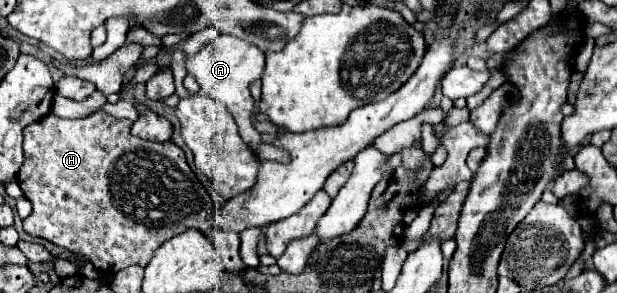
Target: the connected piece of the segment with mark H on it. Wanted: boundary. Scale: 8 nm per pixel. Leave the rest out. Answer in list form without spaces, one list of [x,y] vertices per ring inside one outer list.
[[[102,109],[86,119],[62,119],[50,113],[42,117],[42,121],[28,125],[22,131],[26,165],[22,165],[18,173],[18,185],[34,211],[24,219],[24,231],[30,237],[42,237],[58,247],[82,253],[102,275],[114,275],[130,265],[144,267],[164,241],[186,229],[198,229],[212,239],[222,257],[224,271],[244,277],[248,267],[240,259],[240,237],[238,233],[224,233],[216,227],[212,219],[216,205],[188,167],[184,151],[172,141],[152,143],[134,137],[130,127],[130,119],[116,119]]]

